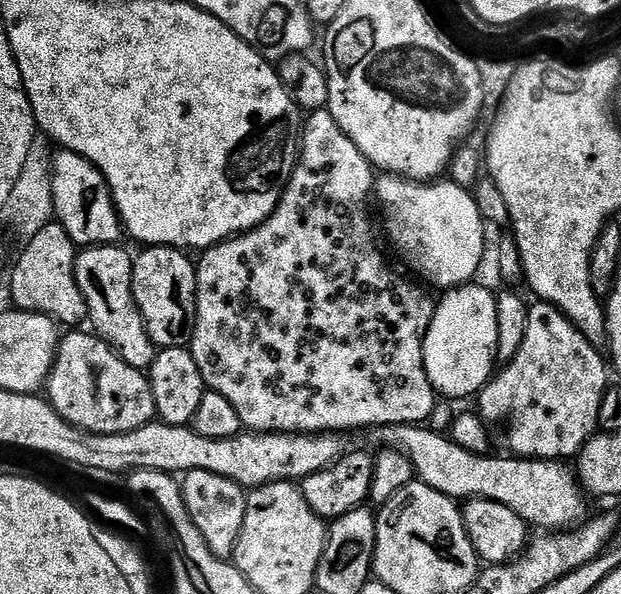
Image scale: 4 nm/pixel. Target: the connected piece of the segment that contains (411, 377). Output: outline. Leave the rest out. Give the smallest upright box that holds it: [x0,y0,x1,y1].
[191,110,439,434]

